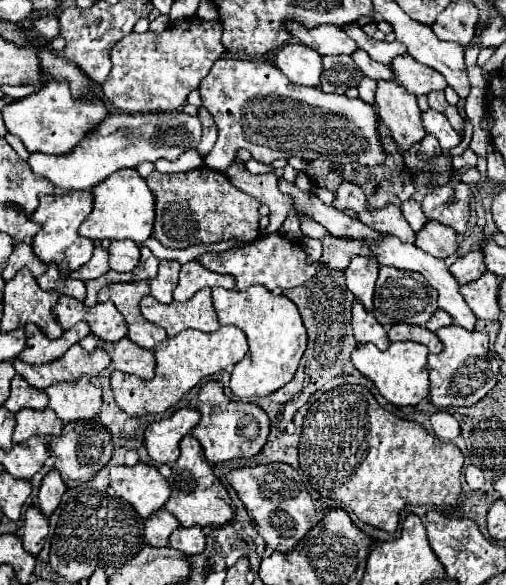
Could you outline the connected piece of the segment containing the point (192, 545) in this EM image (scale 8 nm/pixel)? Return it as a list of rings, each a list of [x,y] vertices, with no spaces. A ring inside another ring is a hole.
[[[199,525],[179,527],[175,529],[175,533],[171,533],[169,545],[179,549],[185,555],[197,555],[197,553],[203,553],[205,549],[205,535]]]

